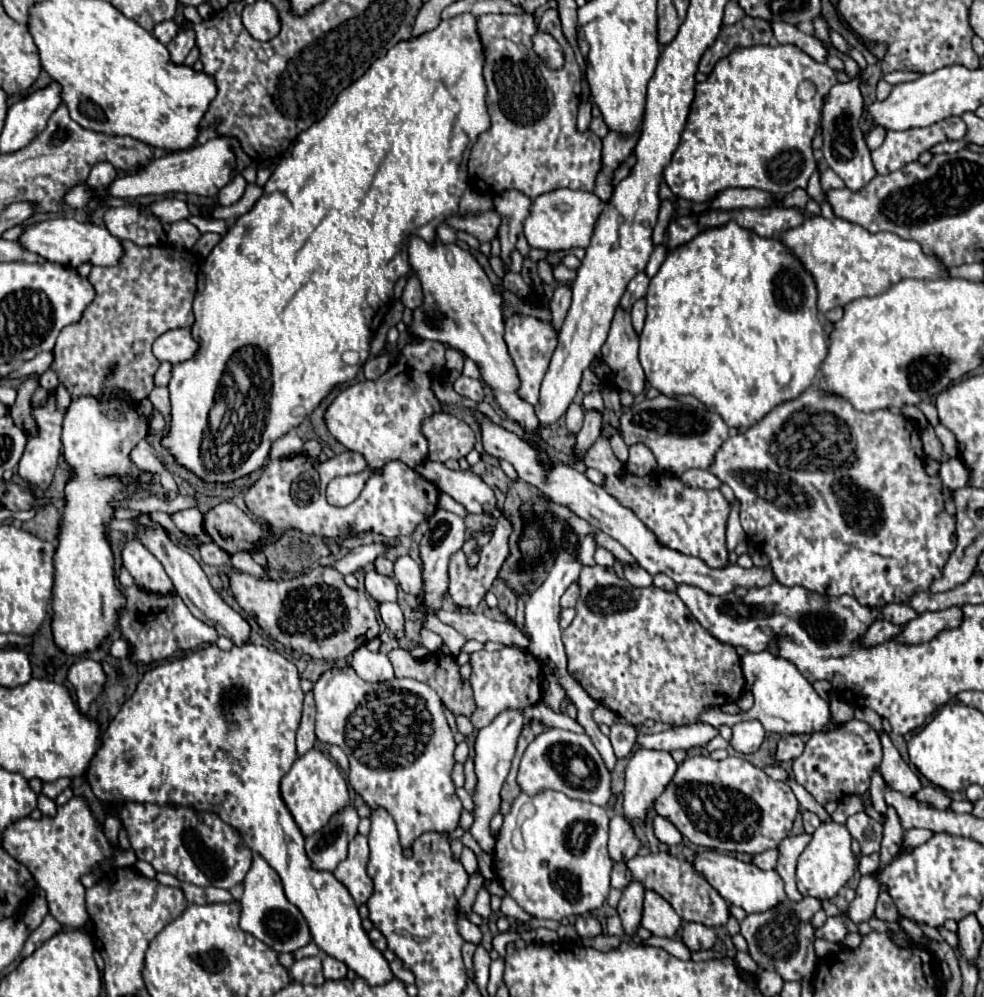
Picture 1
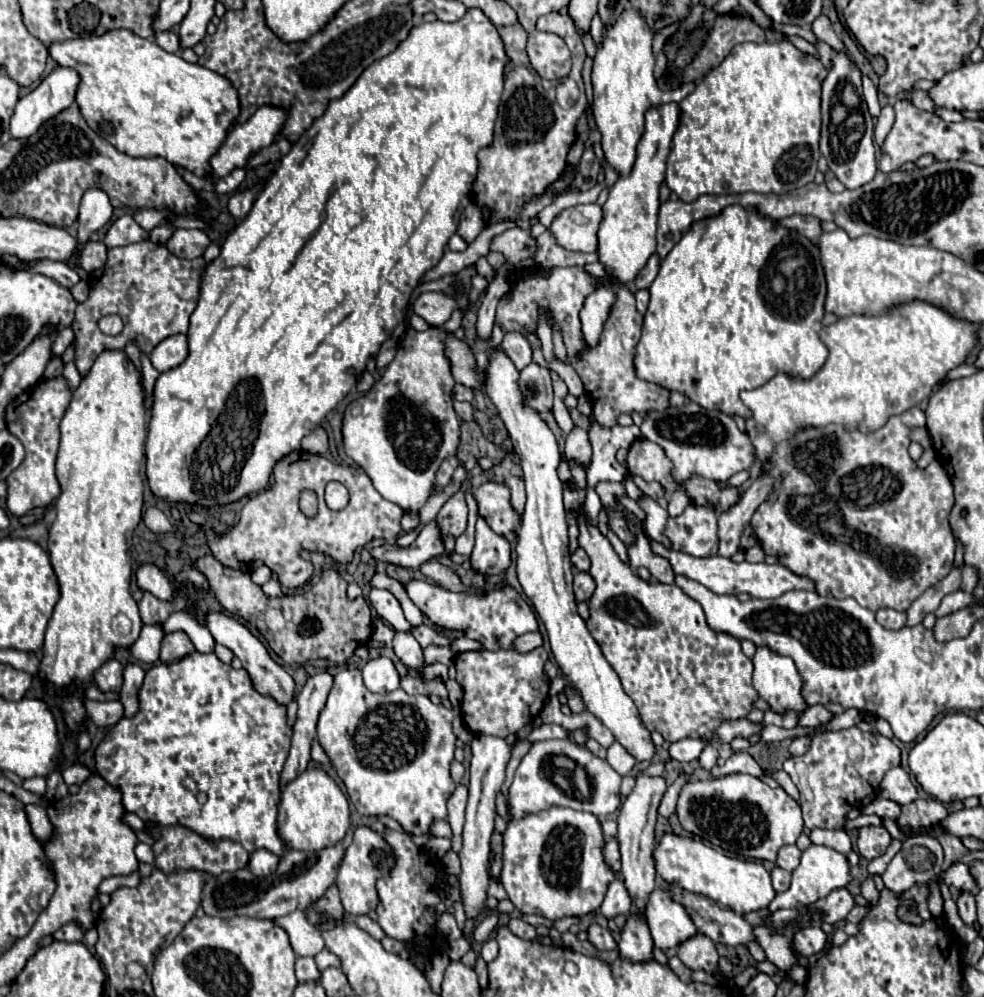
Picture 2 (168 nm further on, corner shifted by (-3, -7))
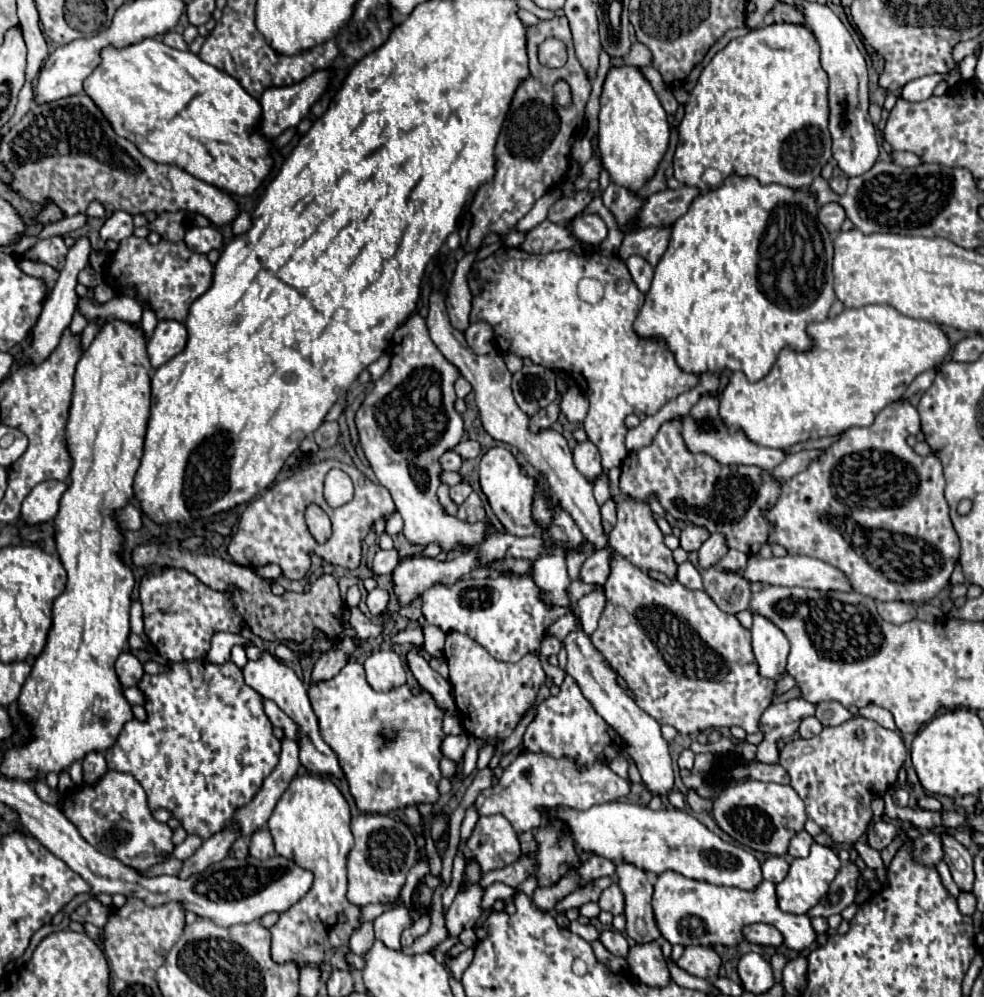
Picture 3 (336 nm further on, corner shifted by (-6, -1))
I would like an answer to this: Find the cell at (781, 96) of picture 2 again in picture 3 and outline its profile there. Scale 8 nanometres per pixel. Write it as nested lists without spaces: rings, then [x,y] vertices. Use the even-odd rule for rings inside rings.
[[[773,24],[755,28],[747,36],[731,40],[723,50],[719,50],[703,68],[693,90],[687,92],[677,87],[673,92],[678,103],[685,108],[673,156],[675,178],[685,186],[697,186],[705,192],[707,184],[701,176],[707,168],[717,168],[723,178],[733,174],[741,178],[753,176],[761,184],[799,188],[811,184],[813,178],[819,176],[821,168],[831,160],[831,136],[827,130],[827,74],[819,64],[819,44],[805,26]]]

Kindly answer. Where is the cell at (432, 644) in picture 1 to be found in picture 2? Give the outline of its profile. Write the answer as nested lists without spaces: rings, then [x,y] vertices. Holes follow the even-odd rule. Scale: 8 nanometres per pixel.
[[[374,588],[370,592],[370,604],[372,604],[372,608],[376,608],[376,612],[378,612],[380,618],[384,618],[386,622],[390,622],[394,626],[394,630],[406,632],[406,630],[412,628],[410,622],[402,614],[400,602],[388,590],[376,590]]]

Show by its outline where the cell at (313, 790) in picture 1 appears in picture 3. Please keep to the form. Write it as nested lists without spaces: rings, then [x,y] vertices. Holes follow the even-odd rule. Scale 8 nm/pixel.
[[[305,774],[291,780],[267,824],[275,840],[275,852],[299,862],[299,866],[315,874],[307,898],[301,898],[291,910],[283,912],[279,922],[271,928],[271,954],[275,962],[295,960],[299,966],[305,962],[315,964],[323,970],[323,980],[327,980],[331,968],[349,968],[345,962],[345,954],[349,952],[347,942],[359,926],[359,908],[351,906],[345,898],[345,862],[353,846],[349,804],[329,778]]]

